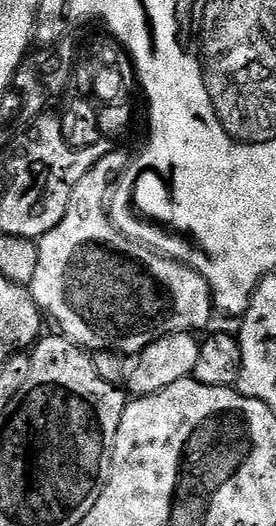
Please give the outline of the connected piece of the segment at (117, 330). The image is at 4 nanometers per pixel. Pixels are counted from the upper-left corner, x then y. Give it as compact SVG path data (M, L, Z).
M87 180L78 183L78 187L74 187L74 195L70 195L70 207L66 207L66 215L62 219L62 223L58 223L58 227L54 227L54 231L50 231L45 237L39 238L38 241L38 271L34 271L30 292L41 310L47 316L49 313L60 324L59 332L63 336L69 337L75 345L80 346L82 349L89 351L104 348L117 349L120 353L135 355L150 343L154 343L171 333L191 333L206 328L212 321L212 313L214 314L212 288L206 283L206 279L202 279L202 275L198 271L191 269L189 265L184 265L180 261L173 261L170 257L163 257L155 249L138 243L120 231L112 222L112 218L108 216L105 198L103 196L101 198L88 197L89 187Z

